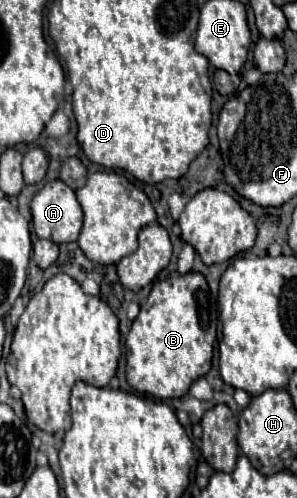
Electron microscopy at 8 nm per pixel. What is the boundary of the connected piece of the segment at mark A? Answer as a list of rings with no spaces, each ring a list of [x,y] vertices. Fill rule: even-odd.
[[[61,179],[47,183],[31,201],[33,227],[37,237],[55,243],[71,243],[79,239],[83,211],[75,191]]]

